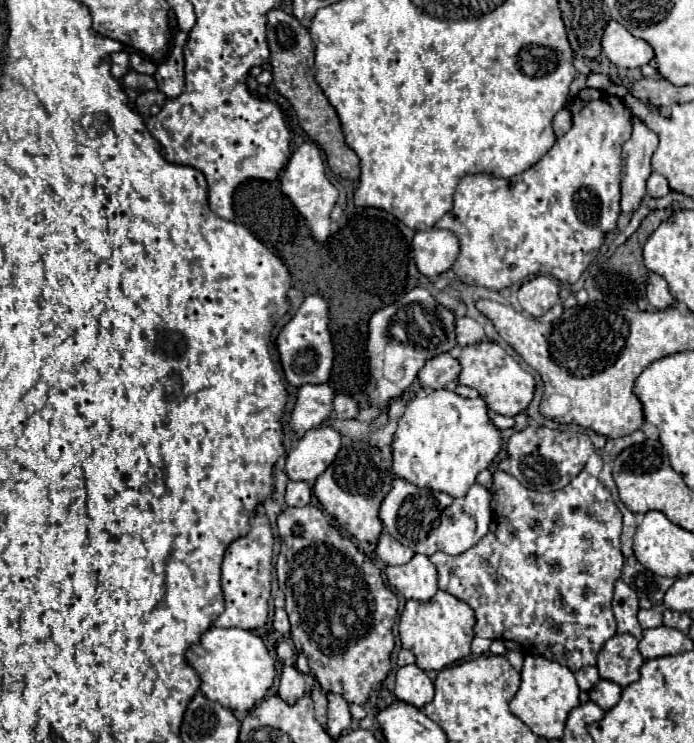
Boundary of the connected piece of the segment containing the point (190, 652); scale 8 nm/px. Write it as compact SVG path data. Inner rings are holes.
M210 626L196 644L186 650L188 664L200 676L200 690L208 700L220 702L232 712L246 712L262 700L274 682L274 660L270 658L262 638L242 628Z

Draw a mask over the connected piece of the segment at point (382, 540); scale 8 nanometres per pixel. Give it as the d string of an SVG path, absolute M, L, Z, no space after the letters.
M386 530L380 534L378 542L376 542L376 556L390 564L390 566L396 566L396 564L406 564L410 562L410 558L414 556L414 552L406 546L402 546L398 540L394 540Z

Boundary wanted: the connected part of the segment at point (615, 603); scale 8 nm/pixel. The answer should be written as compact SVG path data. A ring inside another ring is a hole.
M622 580L616 582L614 588L614 600L612 600L612 610L618 622L618 634L632 634L634 638L640 640L642 628L638 624L638 596L632 588L628 588Z

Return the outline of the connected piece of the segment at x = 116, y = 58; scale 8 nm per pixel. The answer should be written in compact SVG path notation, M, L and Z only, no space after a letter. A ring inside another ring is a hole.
M116 52L116 54L112 54L112 76L120 80L128 70L130 70L128 54L126 54L126 52Z

